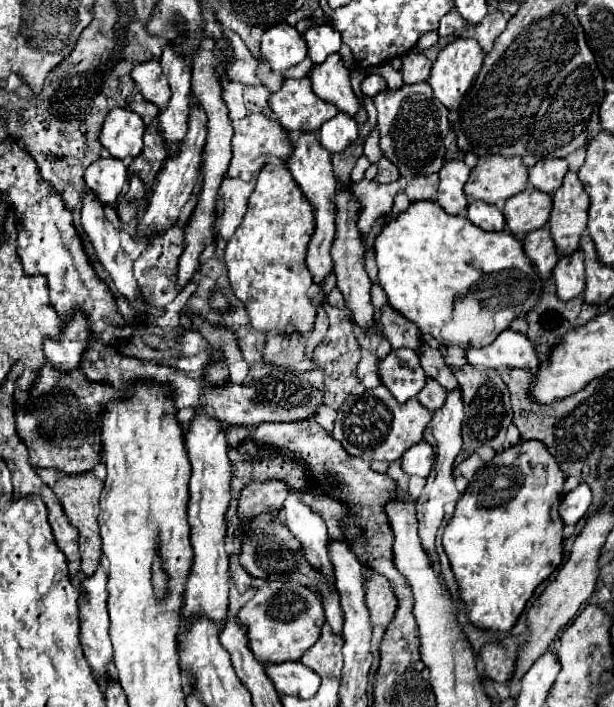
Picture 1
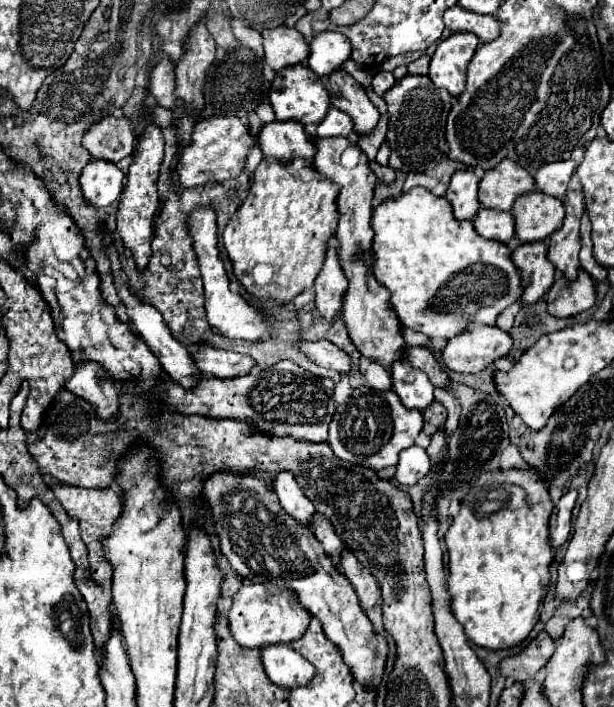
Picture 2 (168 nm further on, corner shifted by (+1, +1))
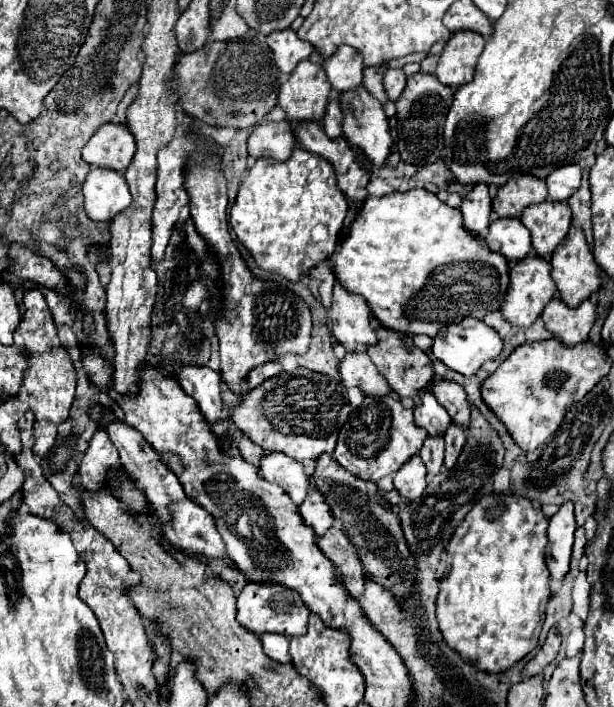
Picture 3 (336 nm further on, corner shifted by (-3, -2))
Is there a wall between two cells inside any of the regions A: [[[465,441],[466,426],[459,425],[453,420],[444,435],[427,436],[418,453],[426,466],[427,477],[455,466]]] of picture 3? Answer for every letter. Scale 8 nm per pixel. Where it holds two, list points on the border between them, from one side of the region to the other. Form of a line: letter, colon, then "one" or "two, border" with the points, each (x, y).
A: two, border (444, 435), (443, 452), (444, 468)

